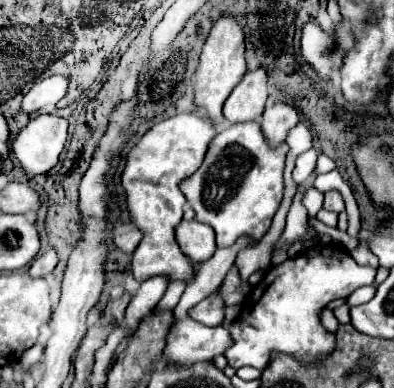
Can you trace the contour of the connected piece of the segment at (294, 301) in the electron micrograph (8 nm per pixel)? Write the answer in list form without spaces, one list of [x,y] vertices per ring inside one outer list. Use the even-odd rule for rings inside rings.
[[[335,244],[313,246],[295,258],[271,266],[245,304],[245,312],[229,326],[233,348],[225,352],[229,366],[253,366],[263,370],[269,364],[273,350],[293,354],[301,360],[325,358],[335,348],[335,336],[329,334],[321,322],[321,310],[335,298],[347,298],[361,286],[375,280],[375,268],[359,266],[345,250]]]

